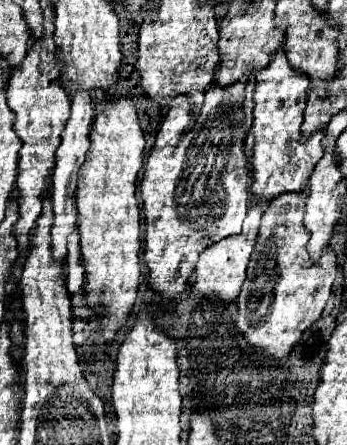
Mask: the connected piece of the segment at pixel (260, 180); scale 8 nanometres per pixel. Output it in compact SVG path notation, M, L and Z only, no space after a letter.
M285 52L273 54L273 60L267 68L259 70L257 88L253 94L253 158L251 158L251 172L253 184L251 194L253 198L273 200L273 196L281 196L283 192L305 192L311 172L315 164L323 158L321 138L323 132L315 132L307 142L301 142L301 124L303 124L303 110L309 92L309 80L295 72Z

